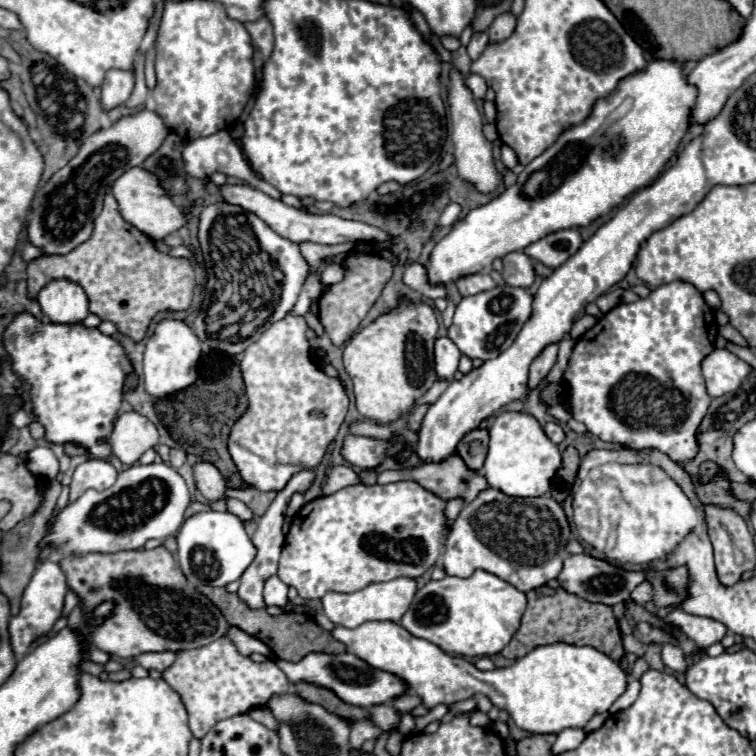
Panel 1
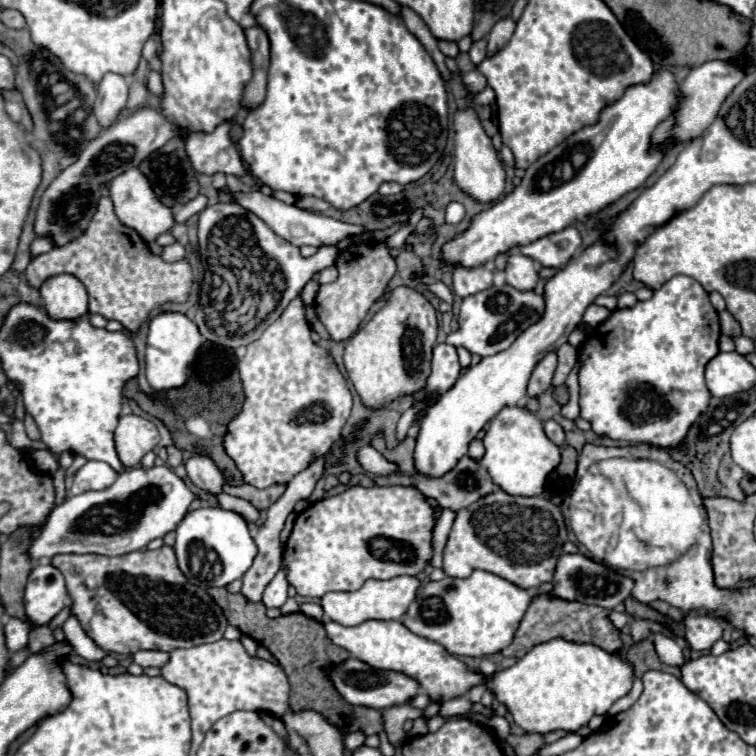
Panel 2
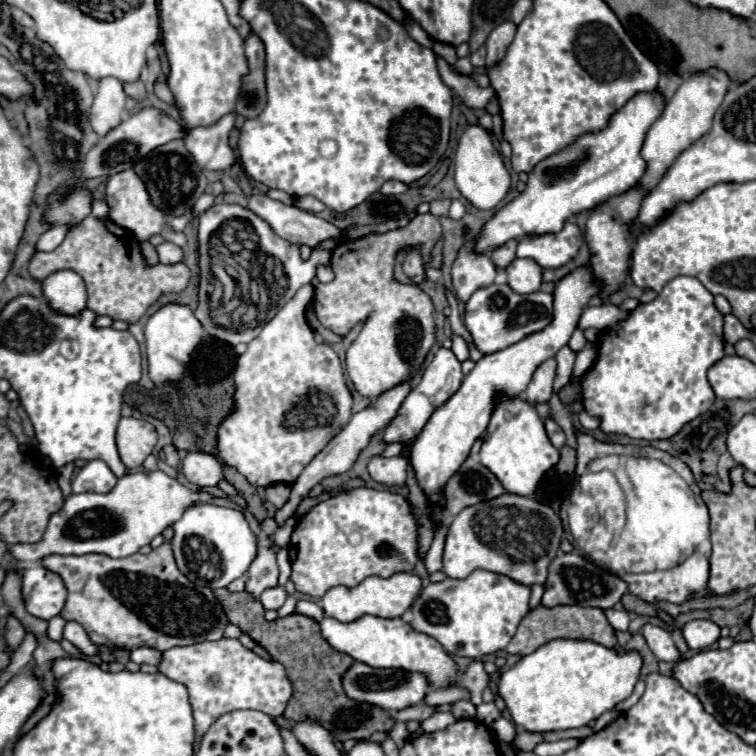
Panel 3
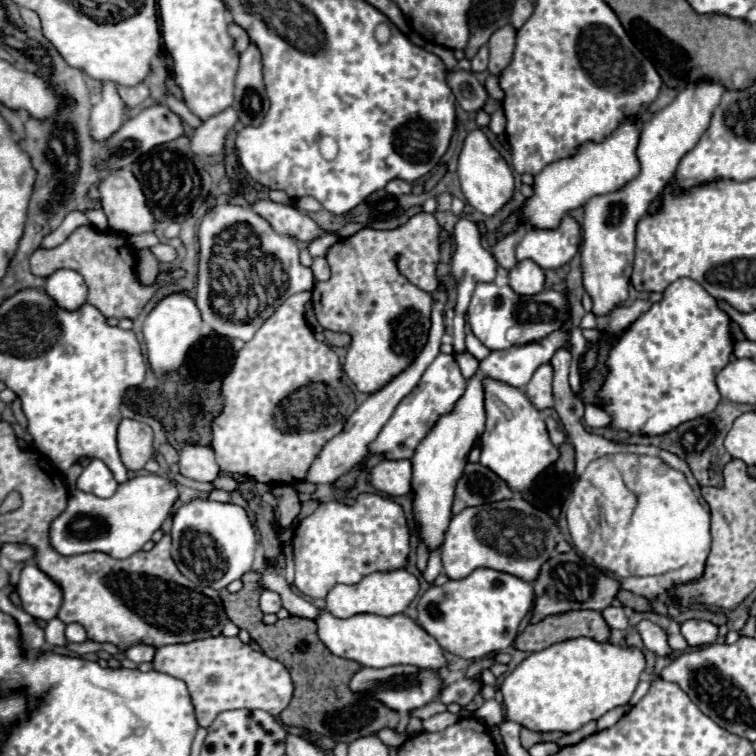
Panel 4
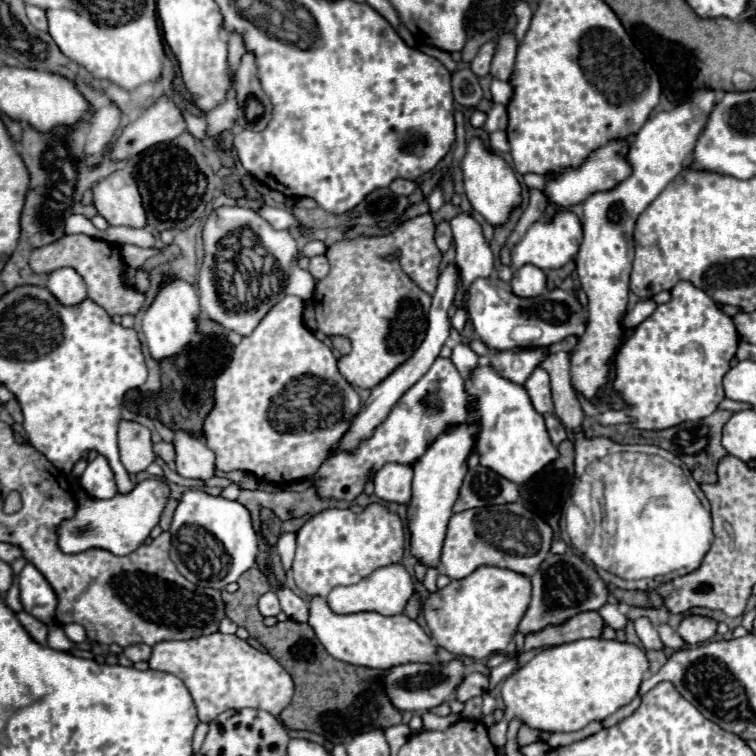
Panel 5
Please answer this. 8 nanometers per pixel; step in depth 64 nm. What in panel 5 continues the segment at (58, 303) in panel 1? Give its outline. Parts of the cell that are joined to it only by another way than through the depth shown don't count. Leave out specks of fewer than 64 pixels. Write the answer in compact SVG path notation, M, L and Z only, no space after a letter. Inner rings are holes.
M58 268L48 276L46 288L64 306L76 306L86 300L86 286L82 276L74 268Z

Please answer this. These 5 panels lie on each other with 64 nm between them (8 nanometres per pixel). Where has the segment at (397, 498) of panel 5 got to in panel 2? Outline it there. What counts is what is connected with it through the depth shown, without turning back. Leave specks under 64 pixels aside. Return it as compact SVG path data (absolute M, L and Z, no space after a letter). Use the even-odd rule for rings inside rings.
M372 444L360 446L358 452L356 452L356 460L358 460L358 464L360 464L366 472L374 472L374 474L378 474L378 476L388 476L388 474L392 474L392 472L398 468L396 464L388 462Z

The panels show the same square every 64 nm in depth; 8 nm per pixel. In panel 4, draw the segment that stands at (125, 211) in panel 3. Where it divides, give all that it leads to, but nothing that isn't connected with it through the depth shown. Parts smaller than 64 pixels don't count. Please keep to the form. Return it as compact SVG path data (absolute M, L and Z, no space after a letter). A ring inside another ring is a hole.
M128 168L112 172L100 184L100 200L110 228L126 234L156 230L156 220L152 220L152 210L146 204L140 182Z

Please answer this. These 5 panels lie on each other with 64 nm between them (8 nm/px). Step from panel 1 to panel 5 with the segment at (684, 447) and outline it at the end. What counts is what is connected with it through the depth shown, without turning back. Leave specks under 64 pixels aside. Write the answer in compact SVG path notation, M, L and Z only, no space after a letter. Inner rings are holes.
M678 282L670 300L634 328L614 356L614 390L624 400L624 414L634 416L634 428L666 430L686 420L710 416L724 400L722 376L736 354L738 332L732 318L692 282Z

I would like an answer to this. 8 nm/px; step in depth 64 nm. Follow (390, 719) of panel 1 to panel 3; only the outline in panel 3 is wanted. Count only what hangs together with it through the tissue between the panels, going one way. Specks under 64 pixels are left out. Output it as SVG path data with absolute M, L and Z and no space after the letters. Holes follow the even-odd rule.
M414 704L414 706L408 706L400 712L394 712L392 718L396 722L408 722L408 720L416 720L416 722L424 722L428 716L432 716L434 708L432 706L424 706L424 704Z

